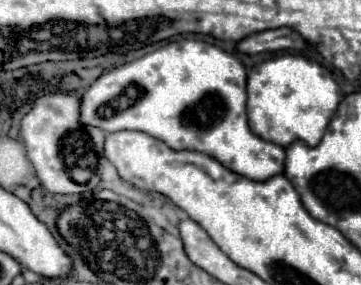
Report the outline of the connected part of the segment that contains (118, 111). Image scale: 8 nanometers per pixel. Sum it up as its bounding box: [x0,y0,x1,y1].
[81,37,285,182]

